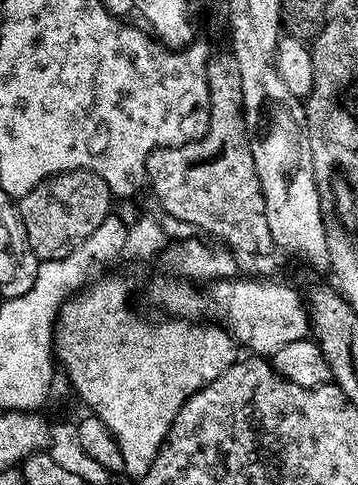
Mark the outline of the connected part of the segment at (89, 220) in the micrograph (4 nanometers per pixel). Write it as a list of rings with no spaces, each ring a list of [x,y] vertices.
[[[82,168],[61,172],[40,182],[29,194],[17,201],[16,207],[28,230],[28,242],[39,261],[64,258],[82,242],[112,212],[112,193],[100,174]]]

